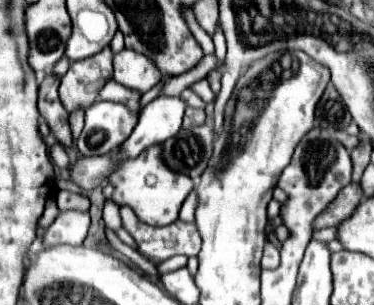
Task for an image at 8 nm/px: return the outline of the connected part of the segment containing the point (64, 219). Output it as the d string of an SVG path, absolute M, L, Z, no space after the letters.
M67 210L57 216L57 220L47 228L43 236L43 248L53 248L59 244L79 246L83 244L89 230L89 214Z

